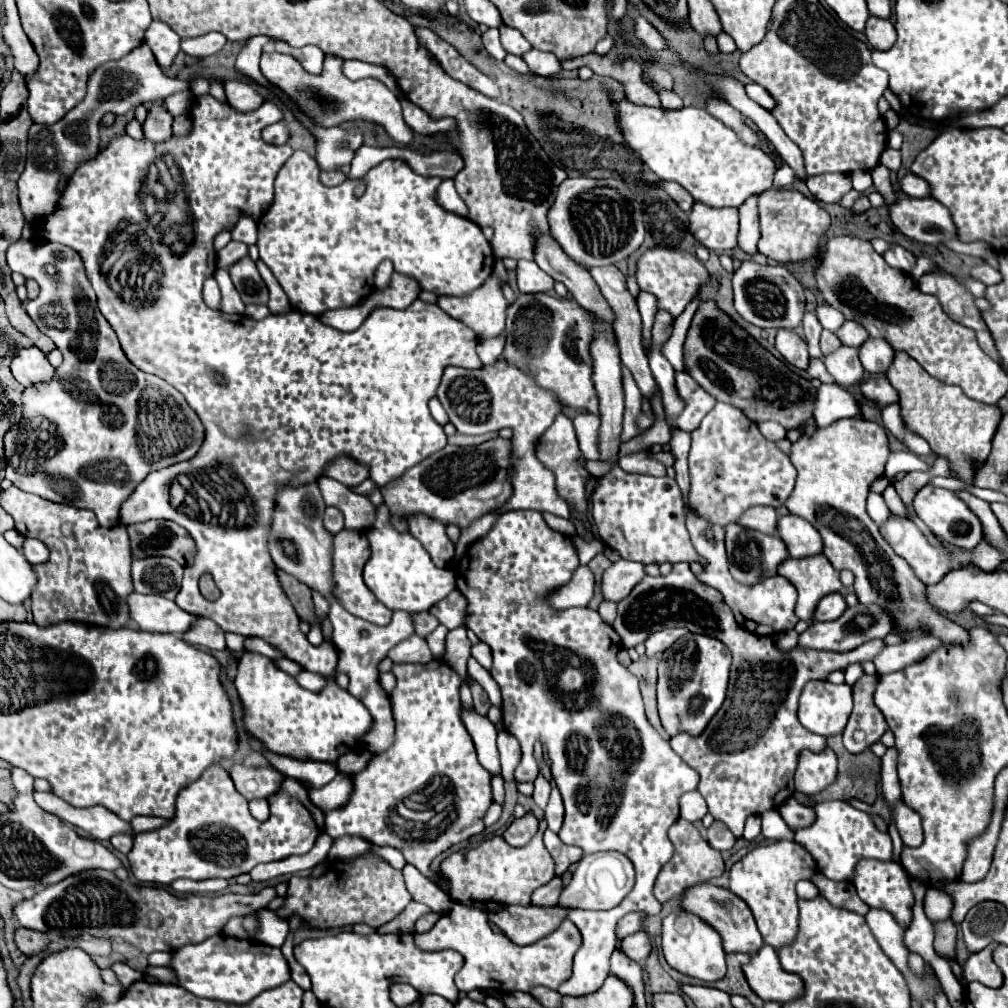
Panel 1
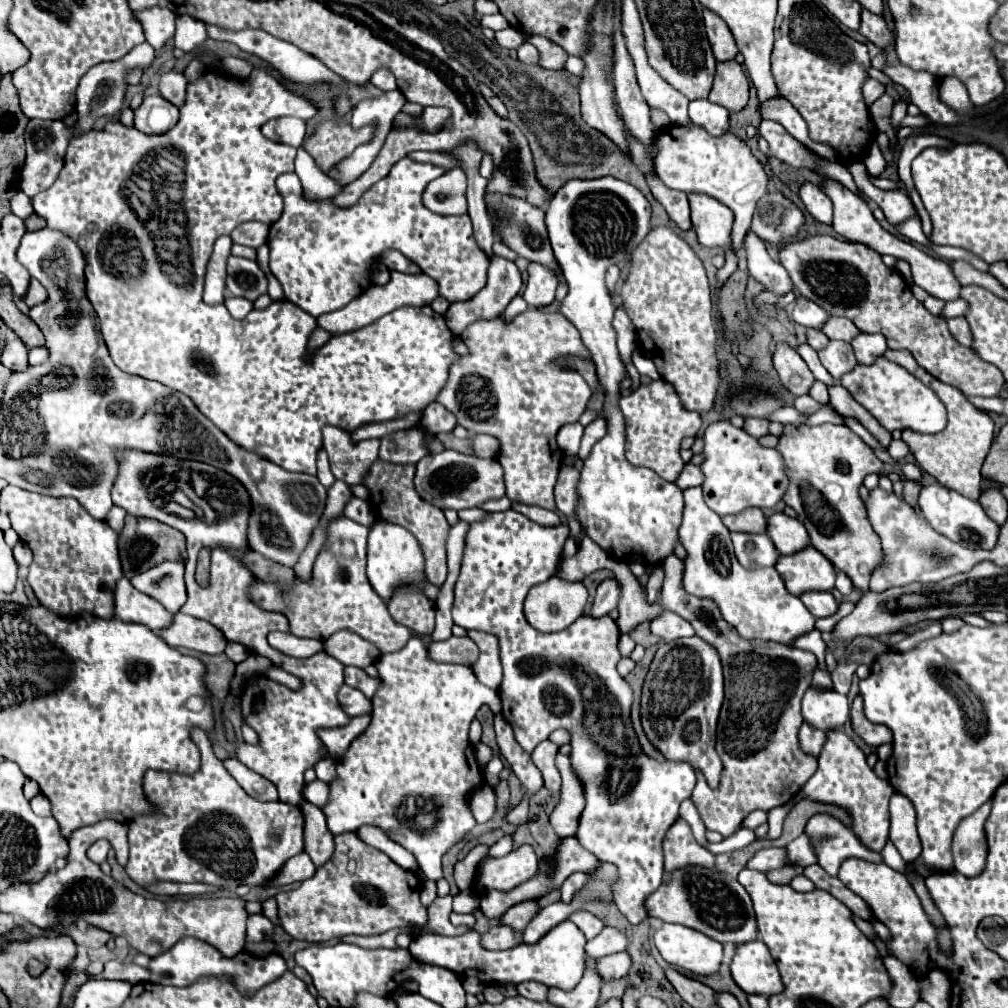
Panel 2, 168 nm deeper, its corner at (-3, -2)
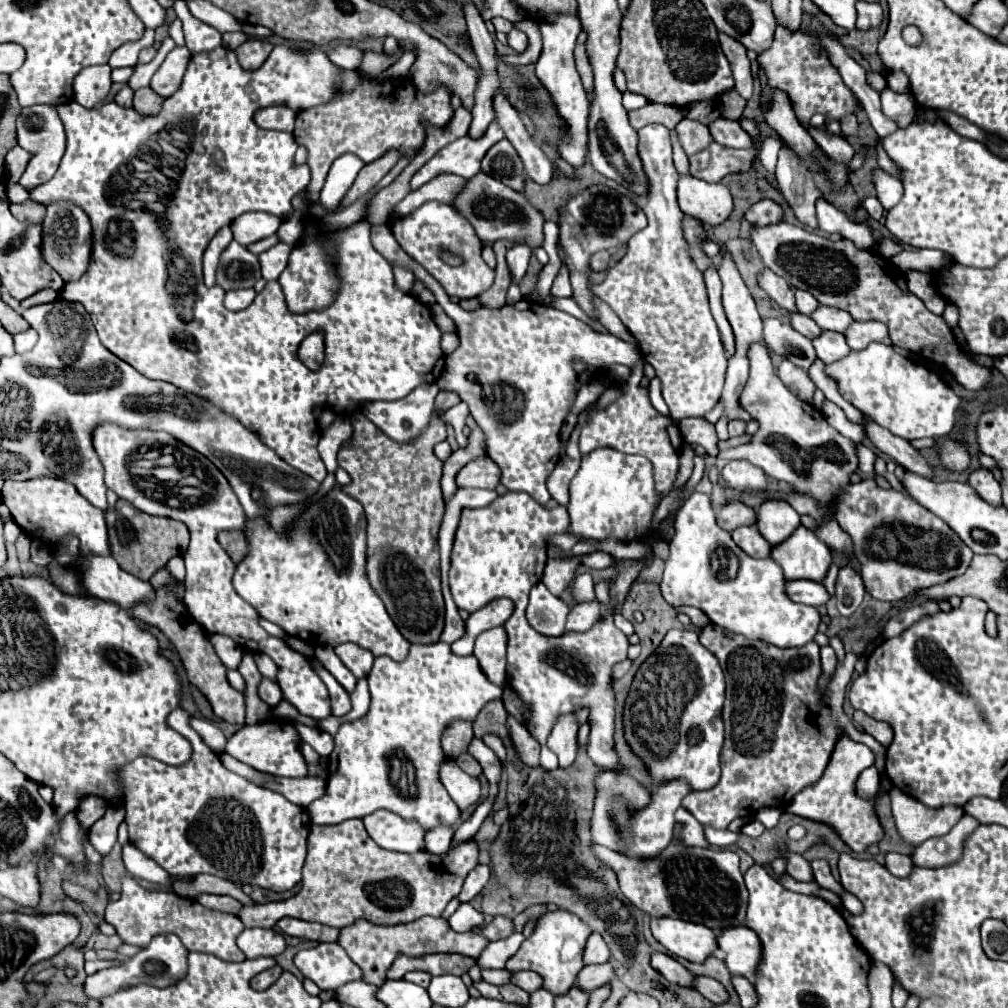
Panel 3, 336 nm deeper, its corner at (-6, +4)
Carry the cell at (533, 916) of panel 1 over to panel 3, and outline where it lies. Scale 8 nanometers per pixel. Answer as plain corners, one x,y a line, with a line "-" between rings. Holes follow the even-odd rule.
420,918
410,924
398,924
398,926
374,926
366,920
358,920
354,926
342,928
338,942
342,944
344,950
348,950
350,958
362,966
362,972
366,974
364,982
382,986
386,982
386,970
394,962
398,954
408,954
408,956
422,956
422,954
436,954
436,952
456,952
464,956
478,958
480,952
488,946
488,940
482,934
476,932
464,932
458,934
450,928
448,920
444,918

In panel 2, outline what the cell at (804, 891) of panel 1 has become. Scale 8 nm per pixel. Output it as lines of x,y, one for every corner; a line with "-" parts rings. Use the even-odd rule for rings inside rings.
803,874
791,880
791,888
793,888
793,890
797,890
797,892
811,892
811,890
815,890
813,882
811,882
809,878
805,878

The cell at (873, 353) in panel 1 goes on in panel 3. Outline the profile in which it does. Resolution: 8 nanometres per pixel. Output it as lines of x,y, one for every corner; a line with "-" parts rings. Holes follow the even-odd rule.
854,322
850,330
844,332
848,346
852,350
864,350
872,342
882,342
882,344
892,344
886,326
882,322

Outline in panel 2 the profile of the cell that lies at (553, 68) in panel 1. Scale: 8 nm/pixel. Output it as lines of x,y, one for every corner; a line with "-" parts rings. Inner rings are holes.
525,42
523,46
519,46
517,54
519,54
519,60
525,62
525,64
537,64
537,60
539,60
537,48
533,44
529,44
529,42

